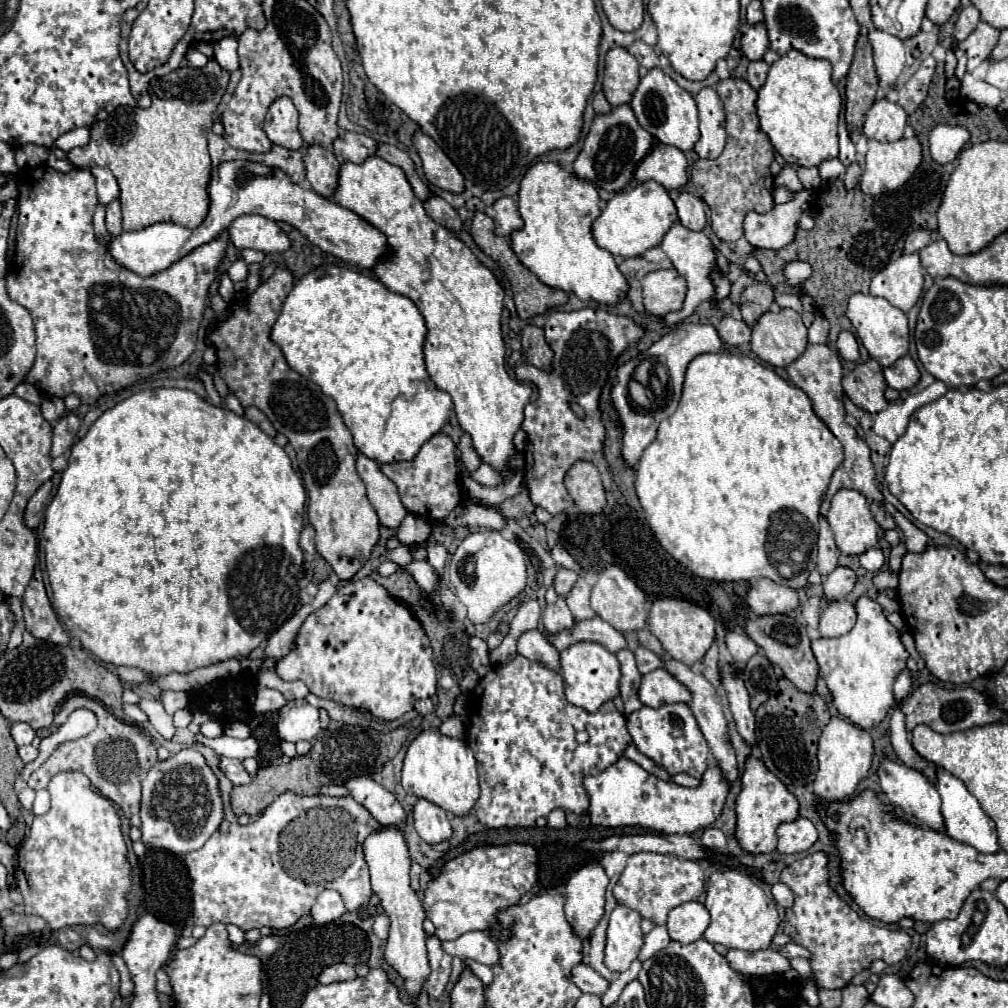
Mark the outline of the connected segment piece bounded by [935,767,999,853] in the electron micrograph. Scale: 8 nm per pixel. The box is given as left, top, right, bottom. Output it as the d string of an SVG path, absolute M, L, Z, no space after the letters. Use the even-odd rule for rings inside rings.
M935 767L935 777L937 777L935 787L937 787L939 795L941 795L941 813L943 813L949 837L957 839L957 841L961 841L965 845L971 845L981 853L997 853L999 845L997 845L995 823L985 815L979 801L967 791L965 783L959 777L955 777L953 773L945 771L943 767Z

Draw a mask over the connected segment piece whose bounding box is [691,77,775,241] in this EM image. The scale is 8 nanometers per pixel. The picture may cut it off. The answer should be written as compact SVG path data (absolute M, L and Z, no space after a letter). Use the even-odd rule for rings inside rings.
M729 77L725 81L719 81L715 91L723 99L727 113L727 145L717 159L699 159L691 167L691 181L711 209L713 233L719 239L735 241L743 235L743 219L749 211L767 213L773 209L775 183L769 171L769 165L773 161L773 145L759 127L759 117L755 109L757 91L747 81L739 77Z

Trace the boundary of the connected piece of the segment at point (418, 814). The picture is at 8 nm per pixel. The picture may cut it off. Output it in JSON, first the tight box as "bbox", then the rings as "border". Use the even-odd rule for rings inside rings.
{"bbox":[413,799,453,845],"border":[[[425,799],[417,801],[417,805],[413,809],[413,821],[415,821],[415,829],[417,829],[419,837],[423,841],[427,841],[429,845],[447,841],[453,833],[447,813],[441,807],[437,807]]]}

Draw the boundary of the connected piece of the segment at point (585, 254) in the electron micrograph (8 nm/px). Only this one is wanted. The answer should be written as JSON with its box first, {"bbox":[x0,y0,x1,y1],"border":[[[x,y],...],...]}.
{"bbox":[511,163,629,305],"border":[[[535,163],[527,171],[519,191],[519,213],[525,225],[511,235],[511,247],[519,261],[545,285],[573,291],[581,301],[617,305],[621,295],[629,291],[629,283],[617,269],[613,255],[593,239],[591,227],[601,215],[597,189],[583,179],[567,183],[567,175],[557,163]]]}

